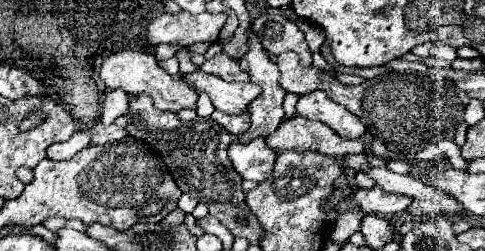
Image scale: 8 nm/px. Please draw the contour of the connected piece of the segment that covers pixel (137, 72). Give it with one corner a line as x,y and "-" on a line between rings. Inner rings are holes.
124,50
118,54
112,54
100,68
100,78
108,88
122,88
128,94
148,94
154,100
154,106
158,110
168,110
168,112
180,112
184,108
196,108
198,94
196,90
186,84
180,76
178,80
170,76
166,70
162,70
156,62
154,56
142,54
142,52
132,52

